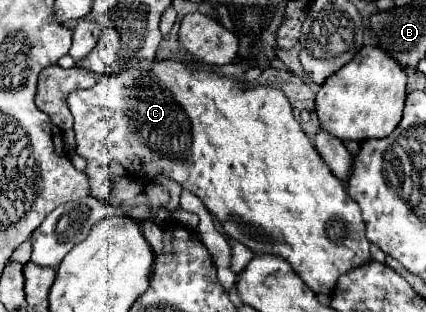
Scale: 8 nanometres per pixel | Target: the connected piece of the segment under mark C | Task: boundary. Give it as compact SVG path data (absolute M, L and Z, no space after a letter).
M172 57L172 59L164 59L164 61L140 61L136 67L126 67L120 73L112 73L112 75L100 75L96 85L90 89L78 89L66 95L66 103L74 115L74 133L76 133L76 153L80 157L86 159L86 167L84 173L88 175L88 185L90 185L90 197L96 197L102 203L108 203L114 193L114 185L118 177L124 175L134 175L134 171L138 169L144 177L152 179L162 175L168 177L172 181L176 181L182 189L188 189L190 193L194 193L210 211L210 215L216 217L216 221L220 223L222 231L226 231L226 237L232 241L242 243L244 247L248 247L252 253L256 255L276 255L286 259L292 269L298 273L298 277L314 291L314 293L326 293L330 295L334 291L336 279L338 275L360 267L362 263L366 263L370 259L370 243L364 235L364 223L362 223L362 215L360 215L360 207L356 207L356 201L348 197L344 183L340 183L330 167L324 163L324 159L320 159L320 153L314 149L314 145L310 143L310 139L304 135L304 131L300 129L298 121L292 115L292 107L288 97L278 89L278 87L266 87L266 85L258 85L258 87L246 87L242 83L238 83L232 77L224 77L220 73L208 71L208 69L194 69L192 65L186 65L184 61Z

